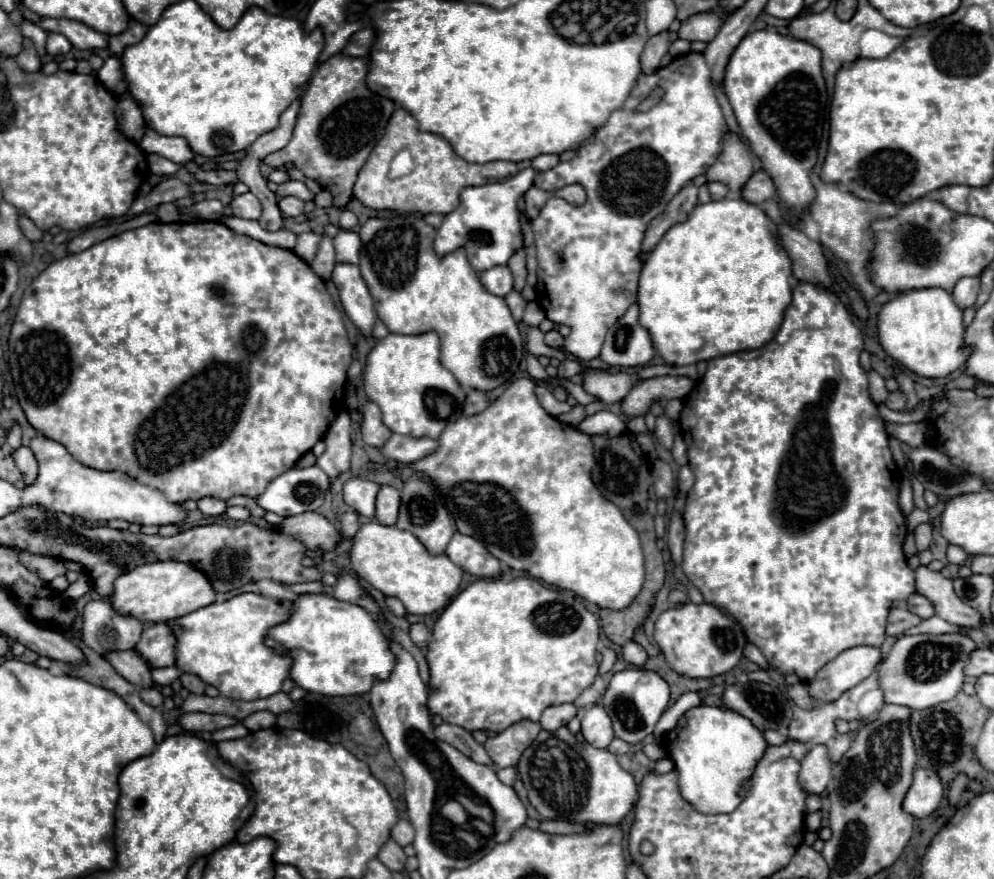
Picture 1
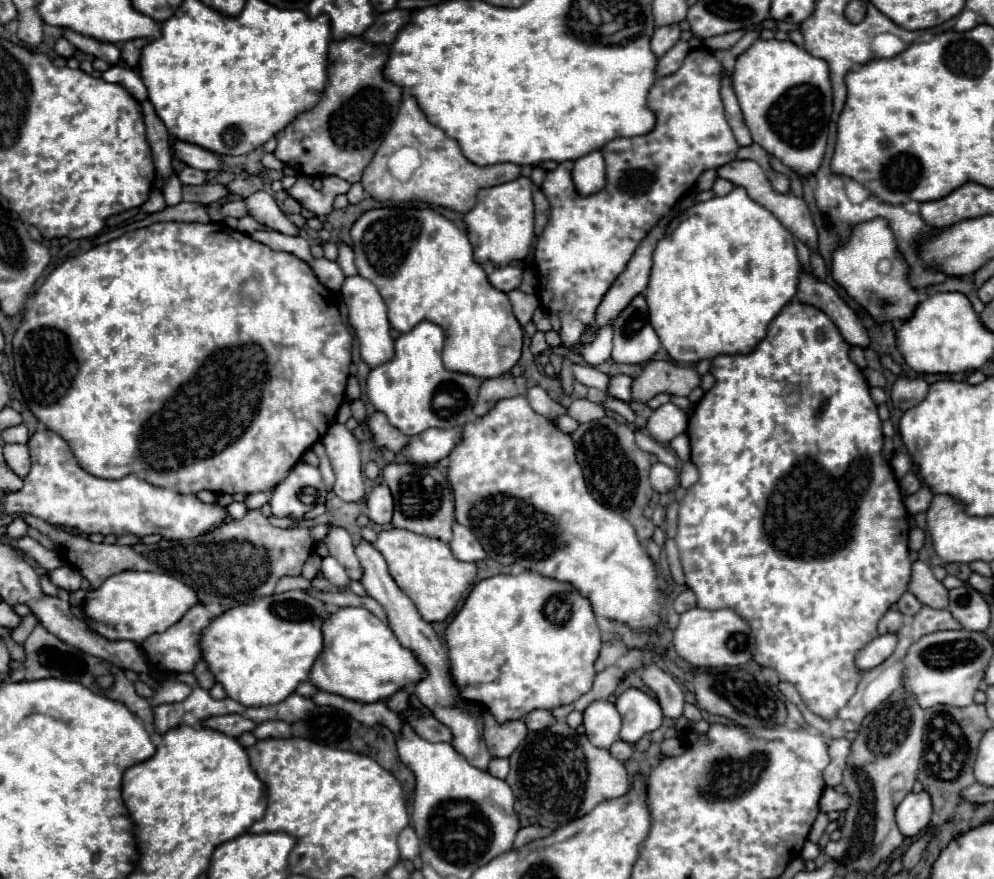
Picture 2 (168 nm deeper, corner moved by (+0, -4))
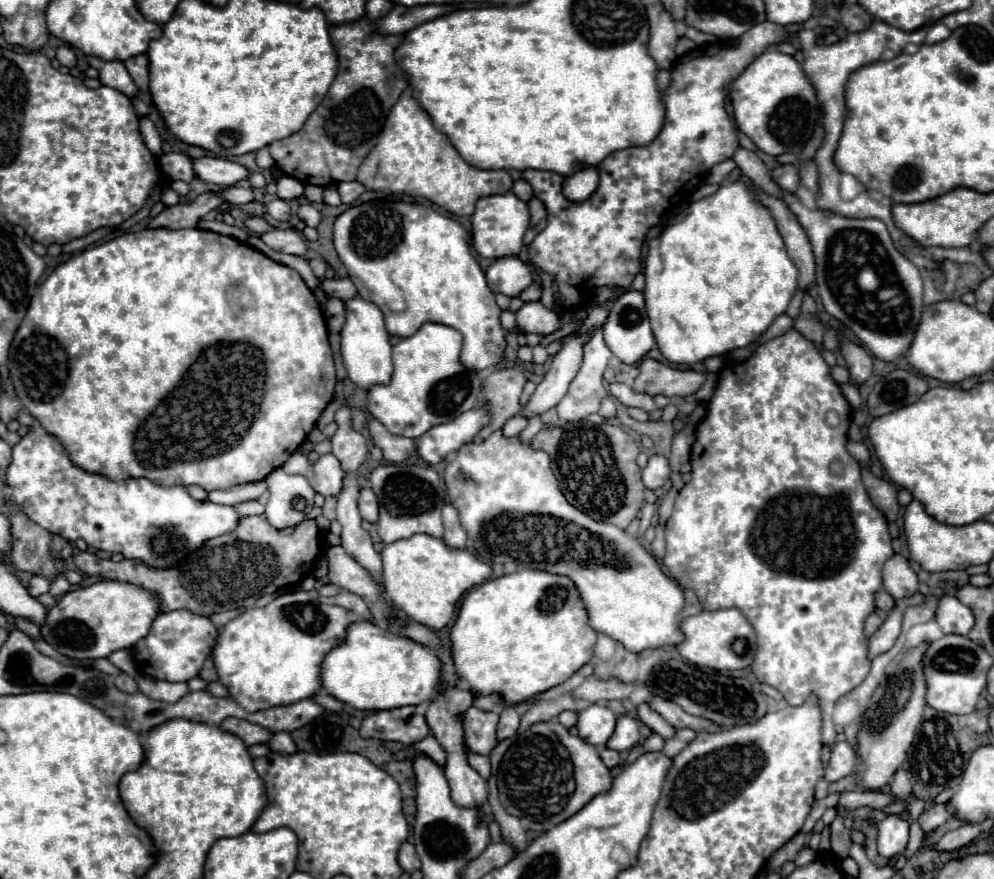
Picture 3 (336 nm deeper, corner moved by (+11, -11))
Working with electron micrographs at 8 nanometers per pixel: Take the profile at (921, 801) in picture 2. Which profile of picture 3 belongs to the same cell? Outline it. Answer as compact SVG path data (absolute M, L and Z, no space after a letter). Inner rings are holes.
M889 816L879 824L877 850L883 858L893 858L905 852L909 840L909 824L897 816Z

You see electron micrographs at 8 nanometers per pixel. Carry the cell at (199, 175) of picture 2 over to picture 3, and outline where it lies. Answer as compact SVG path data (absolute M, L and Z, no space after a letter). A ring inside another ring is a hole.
M177 152L161 154L159 164L161 164L161 170L167 176L171 176L171 180L185 180L185 182L193 180L193 166L185 154L177 154Z

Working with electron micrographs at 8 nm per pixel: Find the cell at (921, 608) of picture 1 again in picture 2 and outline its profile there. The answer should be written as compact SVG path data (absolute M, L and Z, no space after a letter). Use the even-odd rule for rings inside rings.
M904 593L898 601L898 607L900 607L900 613L904 613L906 617L914 617L922 609L922 603L912 593Z

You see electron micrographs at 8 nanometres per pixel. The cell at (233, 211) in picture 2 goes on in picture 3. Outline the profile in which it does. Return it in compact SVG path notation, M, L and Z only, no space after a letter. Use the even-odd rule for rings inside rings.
M249 216L249 218L245 220L245 226L247 226L247 230L249 230L249 232L253 232L253 234L257 234L257 236L261 236L263 232L275 230L275 226L267 224L263 218L257 218L257 216Z

